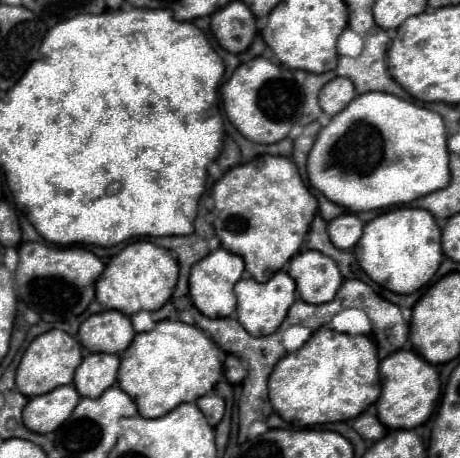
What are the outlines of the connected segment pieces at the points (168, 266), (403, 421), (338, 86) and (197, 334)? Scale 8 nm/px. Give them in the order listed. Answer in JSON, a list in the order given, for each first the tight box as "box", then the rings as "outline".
[{"box":[97,241,179,315],"outline":[[[133,241],[117,253],[97,281],[97,303],[103,309],[119,309],[123,315],[139,311],[157,311],[171,297],[177,285],[179,267],[167,249],[151,241]]]},{"box":[377,349,442,429],"outline":[[[399,349],[381,361],[379,377],[381,377],[381,397],[377,400],[377,417],[385,427],[413,429],[417,425],[423,425],[431,417],[442,395],[437,369],[431,363],[423,361],[413,351]]]},{"box":[319,77,355,115],"outline":[[[335,77],[319,91],[319,105],[327,115],[335,115],[355,99],[355,87],[347,77]]]},{"box":[117,321,223,419],"outline":[[[159,321],[155,329],[137,333],[123,351],[117,381],[119,387],[135,401],[139,415],[147,419],[161,417],[175,405],[197,401],[213,391],[223,375],[219,347],[195,325],[183,321]]]}]

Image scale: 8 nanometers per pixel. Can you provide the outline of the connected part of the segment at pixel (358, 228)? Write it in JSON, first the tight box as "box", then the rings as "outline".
{"box":[327,213,363,249],"outline":[[[345,213],[329,221],[327,231],[337,249],[353,249],[363,233],[363,221],[353,213]]]}

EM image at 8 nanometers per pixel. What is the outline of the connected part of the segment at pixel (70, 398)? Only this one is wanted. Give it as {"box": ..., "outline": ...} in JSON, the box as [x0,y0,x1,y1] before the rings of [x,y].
{"box":[23,385,79,433],"outline":[[[63,385],[45,395],[31,397],[23,409],[23,423],[35,433],[51,433],[71,415],[79,399],[73,385]]]}

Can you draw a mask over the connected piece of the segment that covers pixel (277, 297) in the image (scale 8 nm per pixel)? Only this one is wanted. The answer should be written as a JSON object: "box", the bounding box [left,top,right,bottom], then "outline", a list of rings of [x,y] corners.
{"box":[235,271,297,337],"outline":[[[285,271],[275,273],[275,277],[271,277],[271,281],[267,283],[257,283],[255,279],[241,279],[235,285],[235,295],[237,295],[237,319],[253,337],[271,335],[285,321],[289,307],[297,299],[295,281],[291,281],[291,277]]]}

